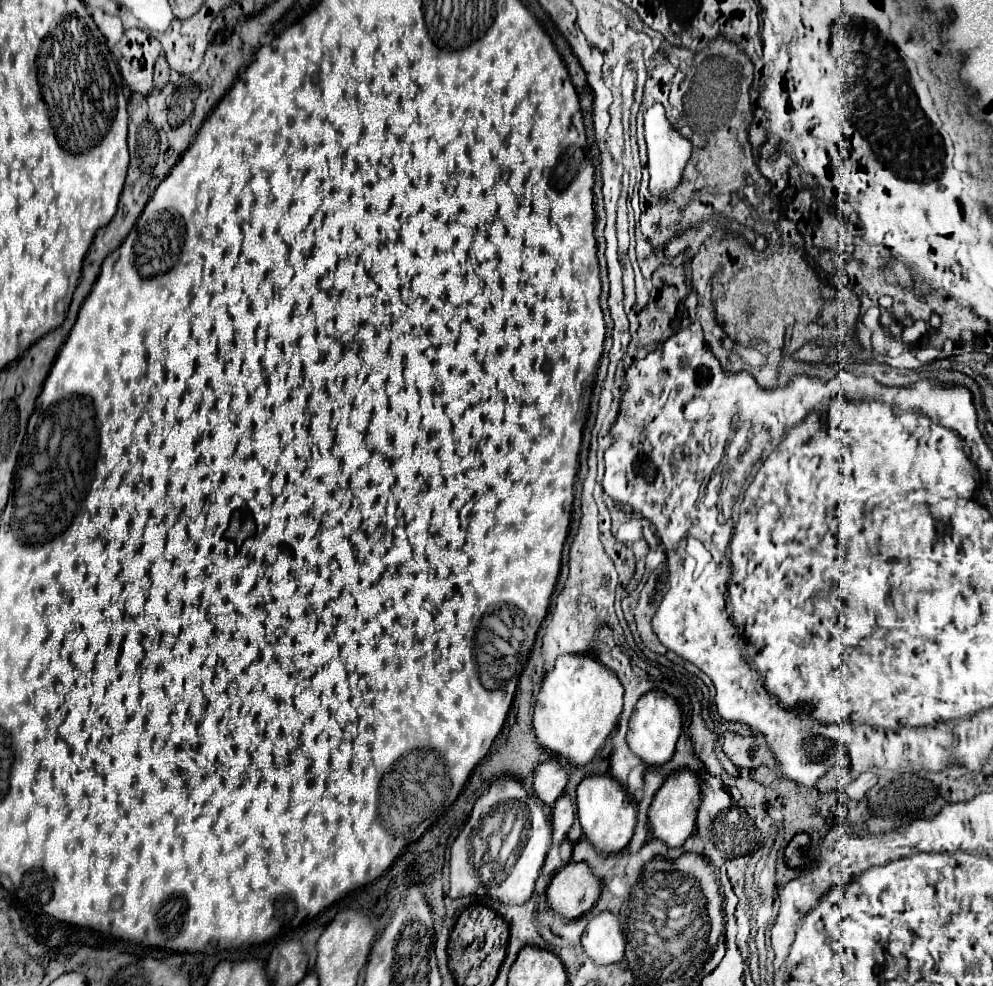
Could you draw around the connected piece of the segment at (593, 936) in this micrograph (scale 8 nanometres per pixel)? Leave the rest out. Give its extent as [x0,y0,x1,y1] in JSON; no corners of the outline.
[581,912,625,964]

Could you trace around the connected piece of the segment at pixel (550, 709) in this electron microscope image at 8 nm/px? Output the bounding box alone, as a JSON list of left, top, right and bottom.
[533,656,623,766]

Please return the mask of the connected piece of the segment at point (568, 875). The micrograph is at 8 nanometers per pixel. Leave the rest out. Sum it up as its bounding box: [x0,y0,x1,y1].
[547,862,601,920]

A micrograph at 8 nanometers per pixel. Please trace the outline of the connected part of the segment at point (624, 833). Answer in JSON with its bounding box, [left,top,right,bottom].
[577,774,637,856]

